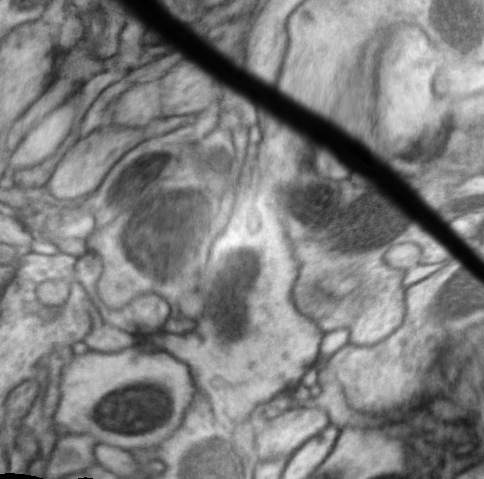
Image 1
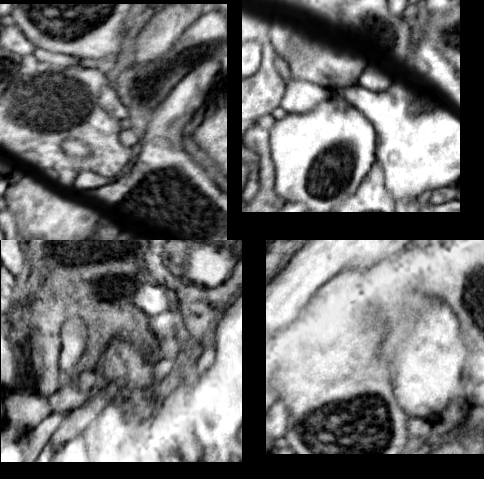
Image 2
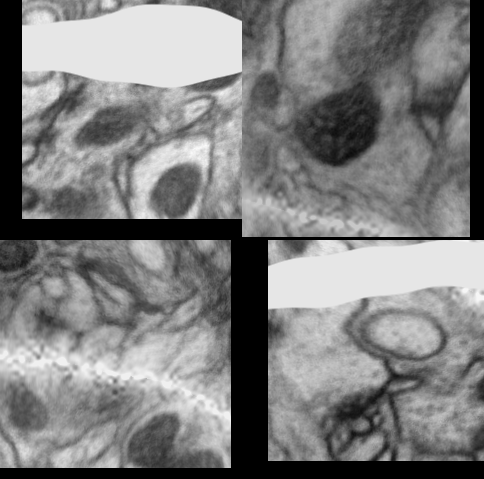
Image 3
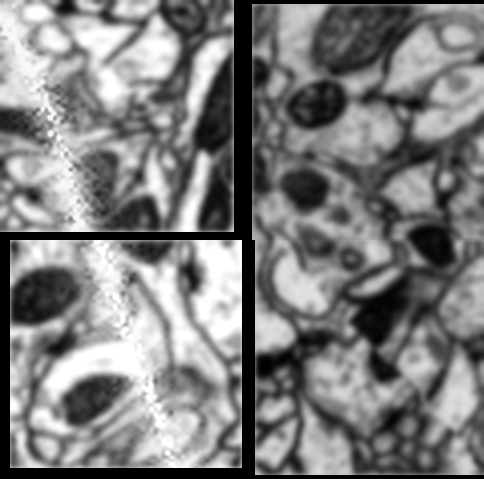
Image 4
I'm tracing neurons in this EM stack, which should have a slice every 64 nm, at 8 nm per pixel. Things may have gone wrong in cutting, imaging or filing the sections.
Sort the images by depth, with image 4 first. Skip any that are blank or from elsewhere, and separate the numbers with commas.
4, 3, 1, 2

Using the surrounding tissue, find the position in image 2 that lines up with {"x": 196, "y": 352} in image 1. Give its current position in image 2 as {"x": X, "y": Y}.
{"x": 385, "y": 115}

